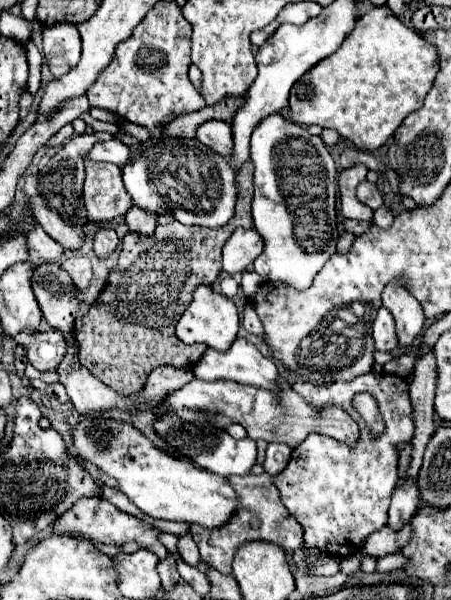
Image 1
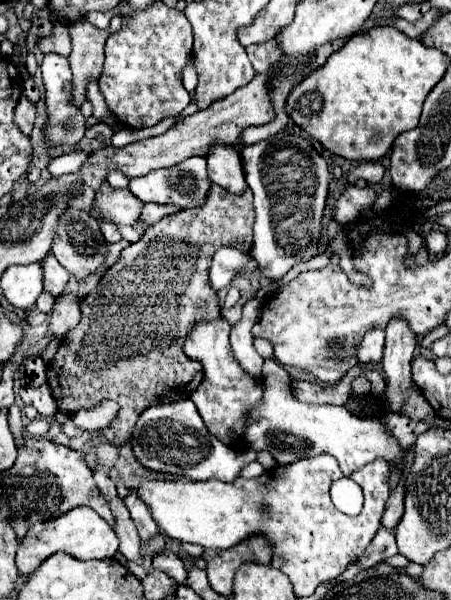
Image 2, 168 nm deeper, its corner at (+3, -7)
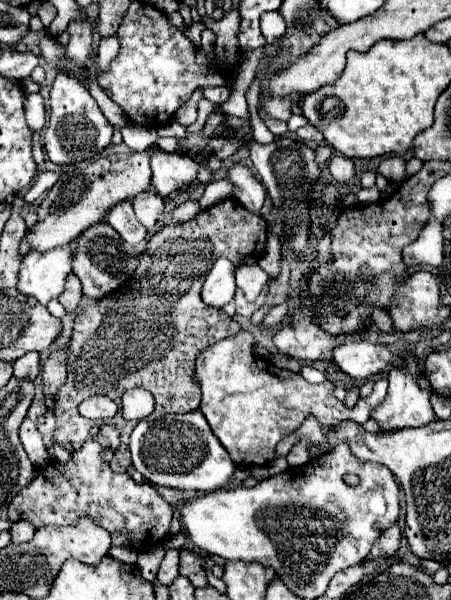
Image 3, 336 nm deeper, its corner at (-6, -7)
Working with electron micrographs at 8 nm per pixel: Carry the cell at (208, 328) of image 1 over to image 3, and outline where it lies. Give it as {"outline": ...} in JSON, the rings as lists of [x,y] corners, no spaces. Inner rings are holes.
{"outline":[[[242,330],[236,336],[212,344],[196,358],[196,380],[202,392],[200,412],[236,466],[270,464],[276,458],[276,444],[286,434],[300,428],[308,416],[314,416],[322,428],[340,424],[340,420],[364,424],[372,408],[386,398],[388,380],[380,378],[368,398],[360,398],[354,408],[348,408],[344,402],[336,400],[332,382],[326,380],[316,386],[306,382],[302,374],[280,370],[272,366],[270,360],[256,358],[252,344],[254,336]]]}

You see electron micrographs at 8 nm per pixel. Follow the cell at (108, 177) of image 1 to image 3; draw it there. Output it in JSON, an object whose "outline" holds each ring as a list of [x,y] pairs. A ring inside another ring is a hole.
{"outline":[[[140,192],[140,196],[132,198],[132,206],[134,206],[134,212],[138,216],[138,220],[146,226],[146,228],[152,228],[158,218],[164,214],[164,198],[156,192]]]}

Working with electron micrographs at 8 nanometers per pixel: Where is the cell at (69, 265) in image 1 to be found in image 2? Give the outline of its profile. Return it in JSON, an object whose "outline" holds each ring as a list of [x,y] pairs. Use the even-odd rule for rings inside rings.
{"outline":[[[63,294],[55,298],[55,306],[53,312],[49,316],[49,332],[57,338],[65,338],[65,334],[79,324],[81,320],[81,298],[75,294]]]}

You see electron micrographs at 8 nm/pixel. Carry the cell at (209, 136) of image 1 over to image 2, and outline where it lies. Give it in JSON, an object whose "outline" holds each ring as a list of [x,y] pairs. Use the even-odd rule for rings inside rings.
{"outline":[[[211,144],[211,152],[207,152],[207,170],[213,184],[219,184],[233,194],[239,194],[247,188],[241,156],[229,144]]]}

